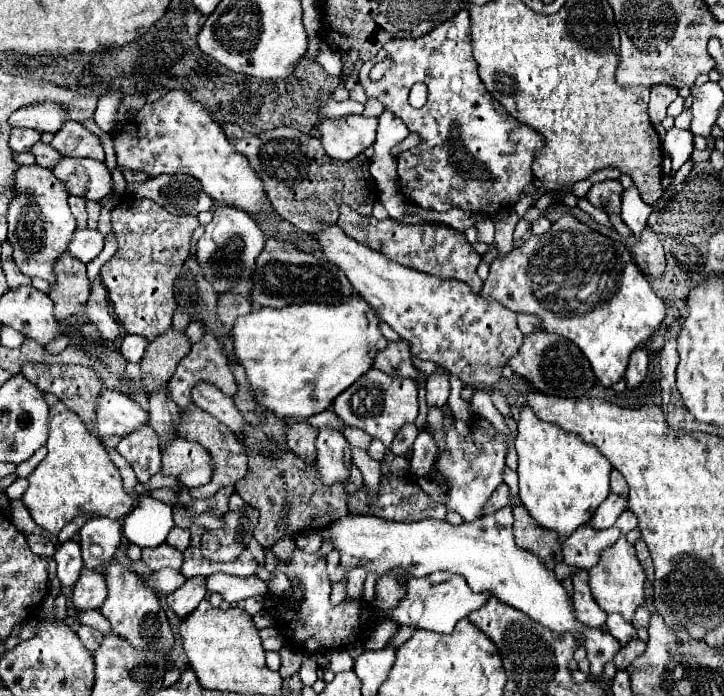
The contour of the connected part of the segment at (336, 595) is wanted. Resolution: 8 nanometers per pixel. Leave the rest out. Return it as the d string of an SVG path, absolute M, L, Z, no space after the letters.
M350 569L346 570L346 577L338 582L332 585L332 592L330 596L331 603L333 605L338 605L342 601L344 601L346 597L346 583L347 583L347 574Z

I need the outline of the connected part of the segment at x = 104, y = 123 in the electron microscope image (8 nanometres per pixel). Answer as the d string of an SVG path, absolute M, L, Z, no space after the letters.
M110 91L106 97L102 97L98 101L98 109L94 113L94 121L98 123L100 131L104 135L110 135L114 129L114 117L116 117L116 109L120 105L122 97L116 97L116 91Z

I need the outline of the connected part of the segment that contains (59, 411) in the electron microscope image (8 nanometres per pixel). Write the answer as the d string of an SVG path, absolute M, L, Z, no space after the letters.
M62 401L50 407L50 437L46 441L46 447L48 455L30 473L30 485L22 497L32 519L44 531L58 535L66 523L82 513L122 519L132 511L134 501L126 493L120 471L110 461L108 451L104 449L100 439L78 419L78 415Z

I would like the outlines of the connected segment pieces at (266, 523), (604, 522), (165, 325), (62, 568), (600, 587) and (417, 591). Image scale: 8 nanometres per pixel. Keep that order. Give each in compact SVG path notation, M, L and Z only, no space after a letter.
M252 427L252 431L240 437L244 447L248 449L248 461L252 461L252 473L244 481L238 481L236 493L250 503L252 507L260 509L260 521L254 529L254 539L262 547L270 547L278 541L278 523L286 515L288 531L318 531L320 525L330 525L332 521L344 517L348 513L348 493L344 489L346 483L326 487L320 485L318 473L314 465L306 465L294 453L280 453L272 441L260 431Z
M610 493L610 497L596 509L590 525L594 529L608 529L616 523L616 519L620 517L622 511L628 509L628 499L622 497L622 495L614 495Z
M126 193L112 211L112 225L118 249L112 259L102 265L102 283L114 305L114 315L124 325L126 333L154 341L154 337L166 333L172 325L172 315L176 311L174 281L190 255L190 237L200 225L198 217L172 215L150 199Z
M66 541L56 549L56 557L54 557L56 565L58 565L58 579L64 587L72 587L82 569L84 569L84 561L82 561L82 553L80 553L80 545L76 541Z
M620 537L616 541L616 545L612 545L610 549L604 551L598 565L594 565L588 571L588 575L590 575L588 583L590 583L590 589L592 589L592 595L594 595L596 603L606 613L620 613L628 623L632 623L634 611L646 601L646 593L644 593L646 573L644 573L640 561L636 559L634 545L626 543L626 537Z
M436 571L428 577L410 577L408 579L408 591L404 595L404 599L398 603L396 609L392 609L390 613L384 613L382 609L374 609L374 617L376 619L390 619L398 625L408 625L414 629L428 629L428 631L436 631L436 633L452 633L454 625L460 619L466 619L472 611L480 609L488 599L492 597L492 593L482 591L476 593L468 587L468 583L464 581L464 577L450 573L450 571Z

